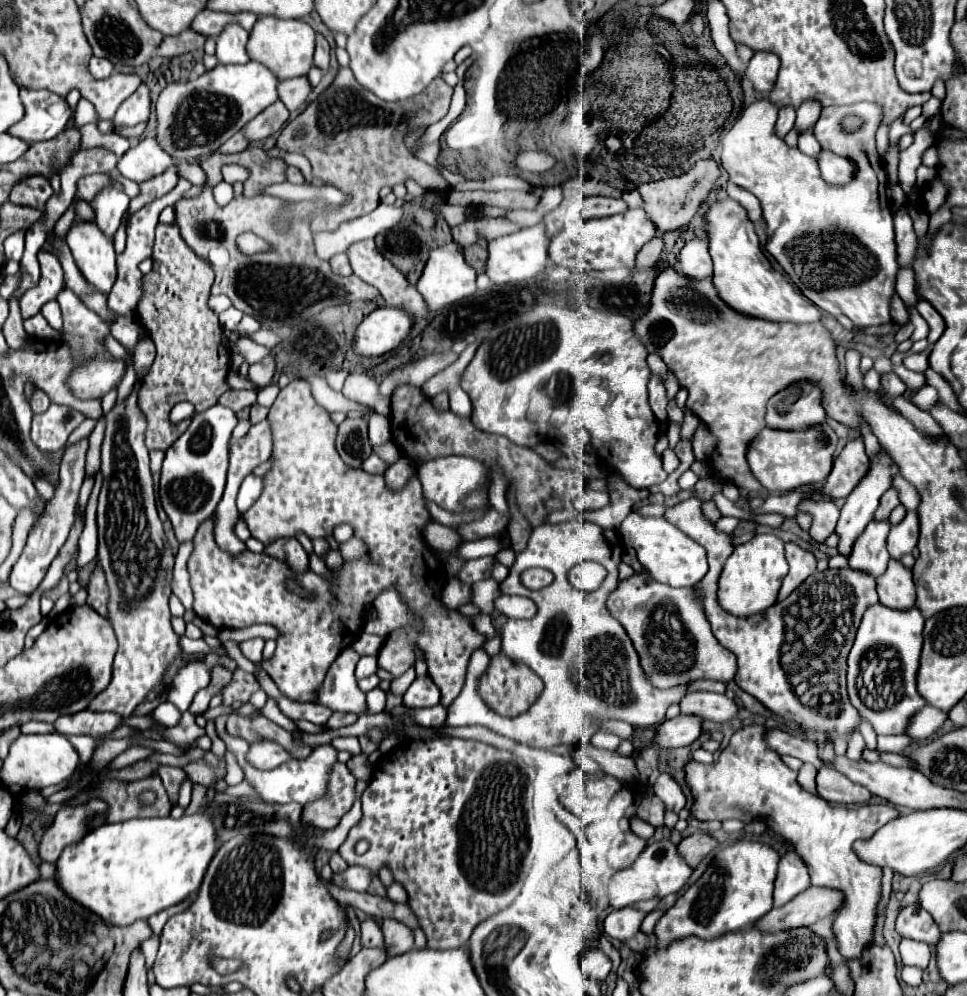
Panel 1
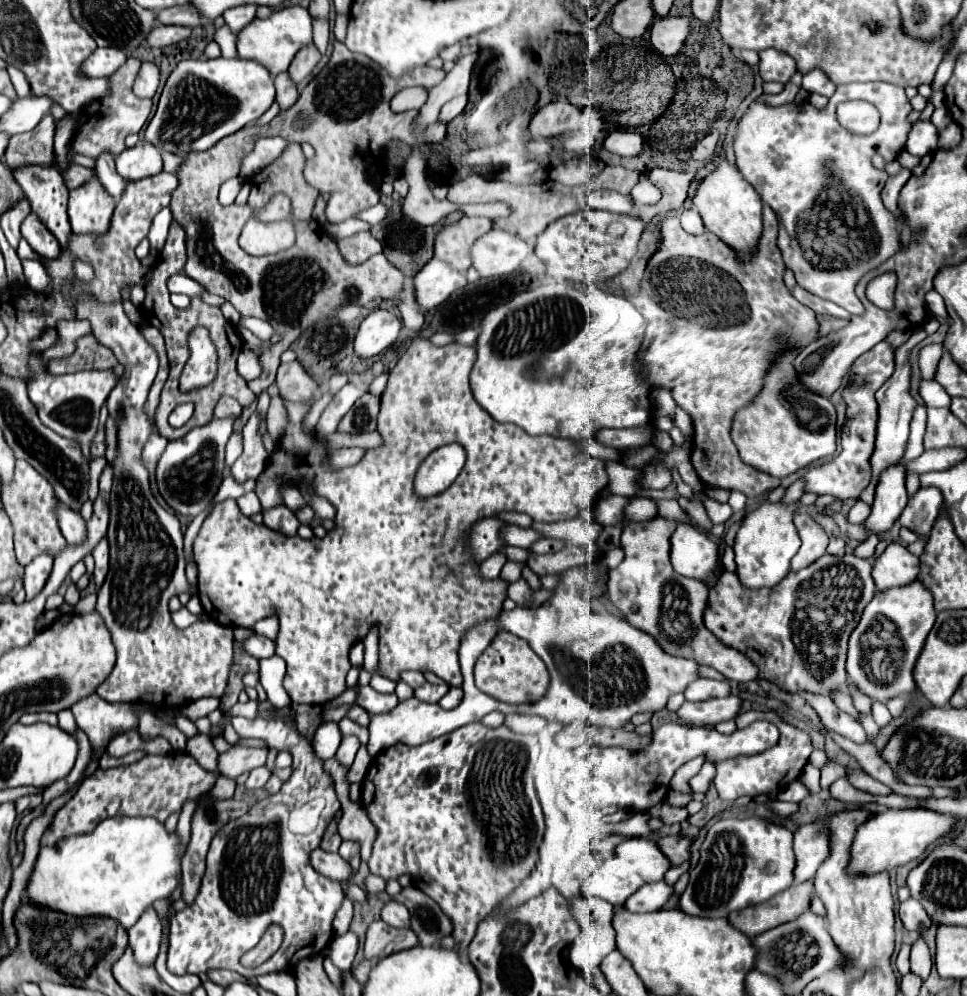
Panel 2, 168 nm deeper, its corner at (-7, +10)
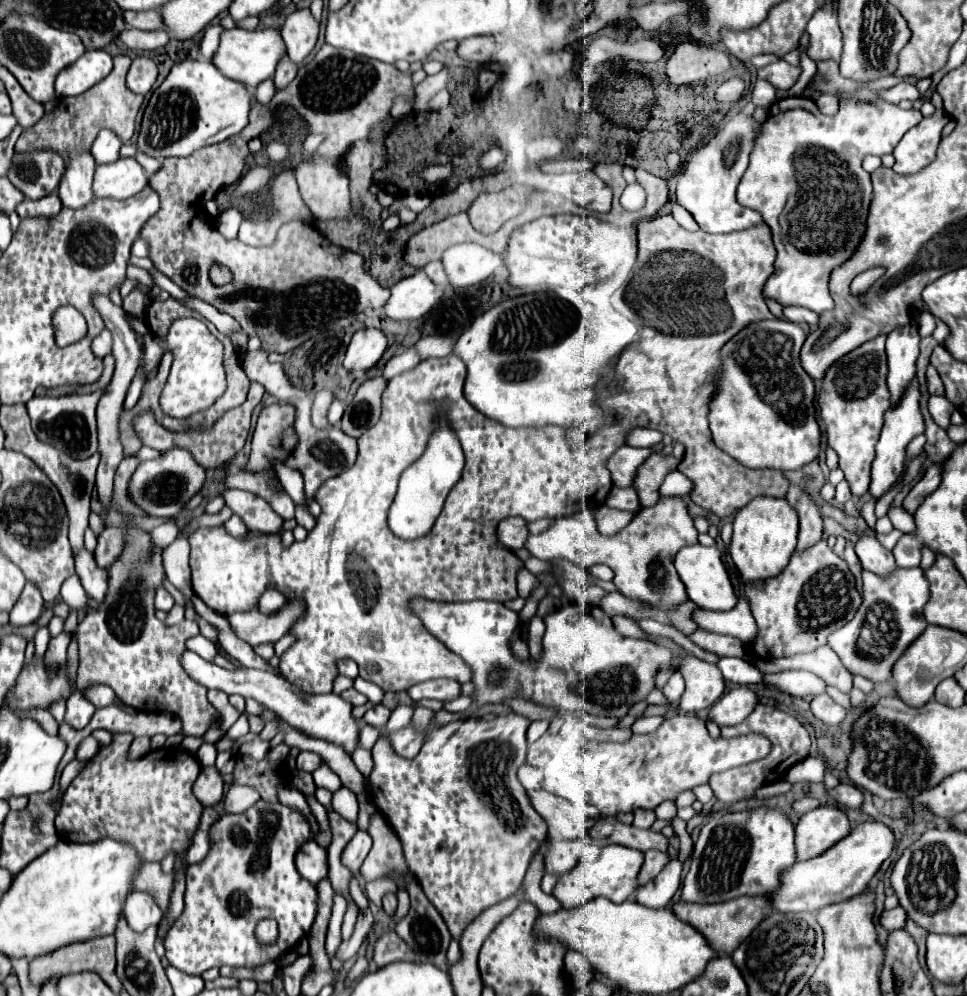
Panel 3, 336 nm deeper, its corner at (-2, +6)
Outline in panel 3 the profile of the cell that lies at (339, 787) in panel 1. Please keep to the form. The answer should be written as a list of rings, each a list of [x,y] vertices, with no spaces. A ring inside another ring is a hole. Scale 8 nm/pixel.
[[[258,800],[242,814],[224,814],[218,818],[210,828],[208,856],[200,864],[188,866],[186,870],[186,906],[180,918],[174,920],[164,940],[168,962],[184,974],[200,976],[204,970],[220,966],[256,968],[278,960],[288,950],[294,950],[298,942],[310,934],[318,912],[316,886],[304,880],[294,866],[296,852],[308,840],[312,840],[312,826],[308,818],[296,808],[280,802]],[[262,918],[274,918],[280,928],[280,940],[270,948],[260,948],[254,938],[254,928]]]

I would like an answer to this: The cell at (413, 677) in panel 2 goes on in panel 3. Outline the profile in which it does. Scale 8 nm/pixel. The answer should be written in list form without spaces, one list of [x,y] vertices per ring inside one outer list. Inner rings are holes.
[[[440,678],[440,680],[414,684],[406,692],[412,698],[412,702],[418,702],[420,698],[434,698],[434,700],[440,700],[440,702],[448,702],[448,700],[452,700],[460,694],[460,684],[456,684],[454,680]]]

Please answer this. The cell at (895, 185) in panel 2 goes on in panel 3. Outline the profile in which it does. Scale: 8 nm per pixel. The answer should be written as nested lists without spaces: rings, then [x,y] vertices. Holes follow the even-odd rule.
[[[936,110],[934,116],[922,118],[914,128],[910,128],[910,132],[904,134],[894,150],[896,164],[892,166],[892,170],[906,176],[926,168],[936,158],[940,132],[948,120],[950,118],[944,110]]]

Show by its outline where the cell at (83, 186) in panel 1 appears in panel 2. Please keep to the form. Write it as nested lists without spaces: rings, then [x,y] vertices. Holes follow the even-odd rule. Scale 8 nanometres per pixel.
[[[69,164],[69,168],[63,172],[63,180],[65,180],[65,186],[69,190],[85,184],[91,176],[93,176],[93,170],[89,170],[85,166],[79,166],[79,164]]]

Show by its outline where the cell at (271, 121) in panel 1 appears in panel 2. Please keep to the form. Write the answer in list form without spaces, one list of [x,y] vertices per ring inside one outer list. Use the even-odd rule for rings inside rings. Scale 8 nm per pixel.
[[[287,72],[275,76],[275,90],[277,90],[277,102],[281,104],[281,110],[293,106],[293,102],[299,96],[297,86],[293,84],[293,80],[289,80],[289,74]]]

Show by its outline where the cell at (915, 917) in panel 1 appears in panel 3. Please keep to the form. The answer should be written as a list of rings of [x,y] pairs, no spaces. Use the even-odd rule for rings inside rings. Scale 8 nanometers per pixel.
[[[898,906],[894,910],[884,910],[880,914],[880,924],[884,928],[888,928],[888,930],[902,930],[902,928],[906,928],[906,920],[908,920],[908,916],[906,916],[902,906]]]

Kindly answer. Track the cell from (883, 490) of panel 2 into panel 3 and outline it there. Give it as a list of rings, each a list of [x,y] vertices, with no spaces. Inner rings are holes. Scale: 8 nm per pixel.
[[[914,378],[914,382],[910,384],[910,388],[904,396],[904,402],[900,402],[896,408],[888,410],[884,416],[884,428],[882,428],[880,440],[876,444],[876,460],[872,464],[872,482],[870,482],[870,494],[876,500],[880,500],[902,478],[902,474],[904,474],[902,462],[906,456],[906,444],[914,436],[924,432],[924,420],[922,420],[922,414],[918,408],[918,398],[920,398],[920,392],[918,392],[918,382]]]

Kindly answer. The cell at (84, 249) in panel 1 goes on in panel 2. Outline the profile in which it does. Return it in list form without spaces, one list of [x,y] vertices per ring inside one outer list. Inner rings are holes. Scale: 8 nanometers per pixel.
[[[97,174],[85,188],[69,192],[69,222],[75,234],[105,234],[115,210],[115,200],[101,188]]]

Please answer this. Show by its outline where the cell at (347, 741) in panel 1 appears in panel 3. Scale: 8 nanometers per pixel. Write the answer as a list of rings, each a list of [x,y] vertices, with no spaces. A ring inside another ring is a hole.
[[[322,764],[318,770],[314,770],[314,772],[312,772],[312,776],[314,776],[316,786],[328,788],[330,792],[336,792],[336,790],[342,786],[342,782],[340,782],[338,774],[334,774],[334,772],[330,770],[330,766],[328,766],[328,764]]]

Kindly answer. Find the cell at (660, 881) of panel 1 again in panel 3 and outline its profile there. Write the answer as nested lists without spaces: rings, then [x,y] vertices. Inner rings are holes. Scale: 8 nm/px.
[[[606,846],[600,852],[600,858],[592,864],[578,864],[572,872],[564,874],[554,888],[554,896],[560,900],[564,908],[580,908],[598,896],[612,900],[614,904],[622,904],[638,890],[638,874],[644,864],[644,852],[626,848],[626,846]]]

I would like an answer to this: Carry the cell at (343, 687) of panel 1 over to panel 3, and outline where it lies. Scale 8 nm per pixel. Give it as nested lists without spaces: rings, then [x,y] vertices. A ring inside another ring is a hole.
[[[382,704],[380,706],[374,706],[374,708],[370,708],[366,712],[366,724],[376,726],[376,728],[382,728],[382,726],[386,726],[388,716],[390,716],[390,710],[386,706],[382,706]]]

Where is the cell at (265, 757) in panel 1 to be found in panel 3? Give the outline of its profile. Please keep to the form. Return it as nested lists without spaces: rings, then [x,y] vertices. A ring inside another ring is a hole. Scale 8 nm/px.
[[[204,766],[194,784],[194,794],[204,806],[214,806],[224,796],[224,778],[216,766]]]

